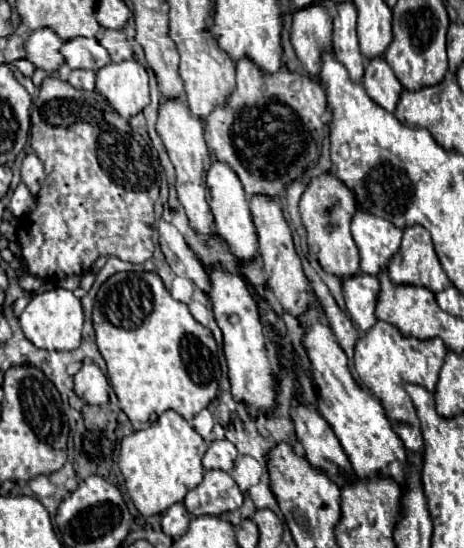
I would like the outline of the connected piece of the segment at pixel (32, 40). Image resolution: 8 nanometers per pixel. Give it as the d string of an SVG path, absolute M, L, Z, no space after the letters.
M37 29L25 43L27 59L43 71L57 71L65 63L63 55L59 53L61 45L63 41L51 29Z

